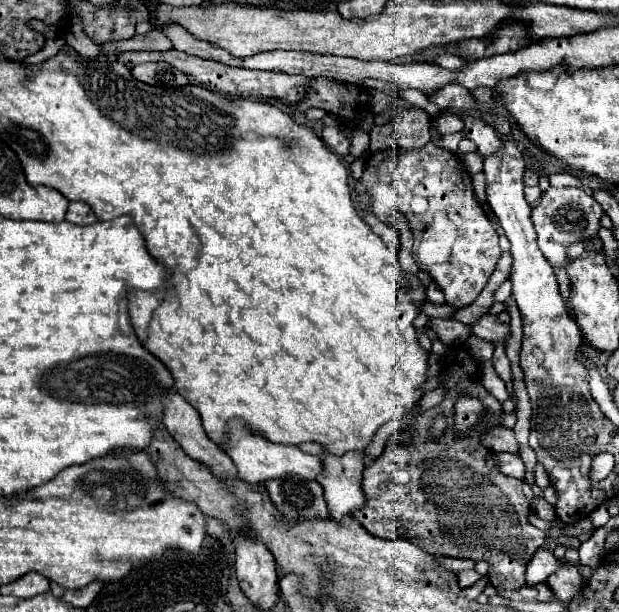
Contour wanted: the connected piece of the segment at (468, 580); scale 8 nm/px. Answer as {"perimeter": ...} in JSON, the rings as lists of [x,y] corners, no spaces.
{"perimeter":[[[460,570],[460,572],[454,572],[454,574],[456,574],[456,580],[458,580],[458,586],[460,588],[474,586],[482,578],[476,570]]]}

